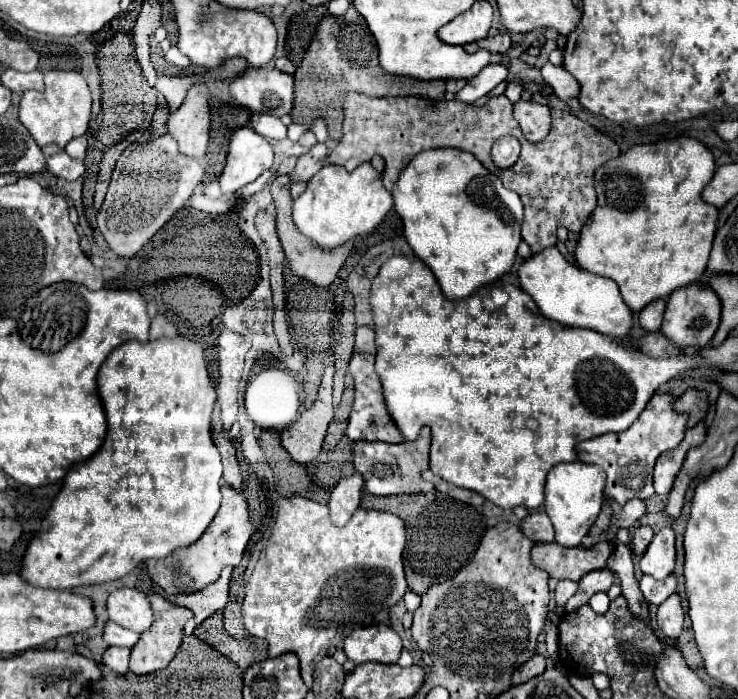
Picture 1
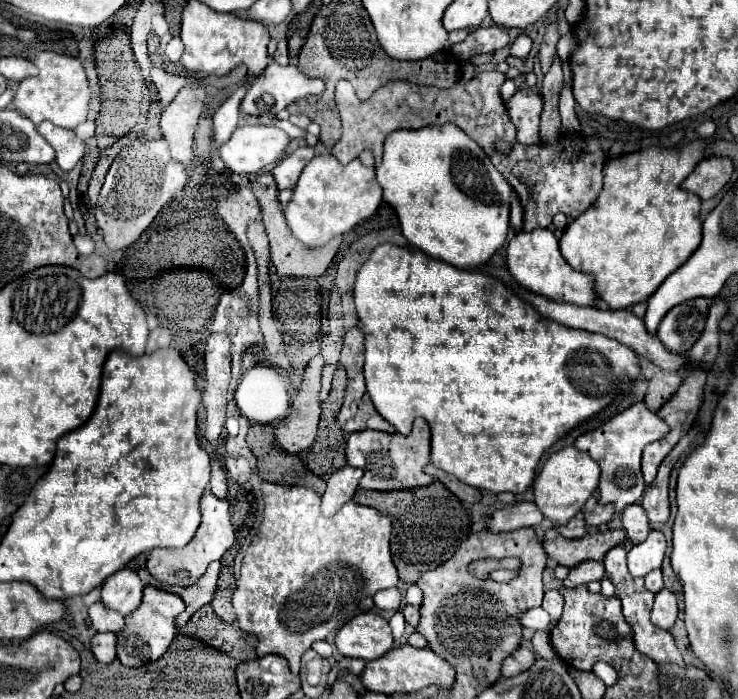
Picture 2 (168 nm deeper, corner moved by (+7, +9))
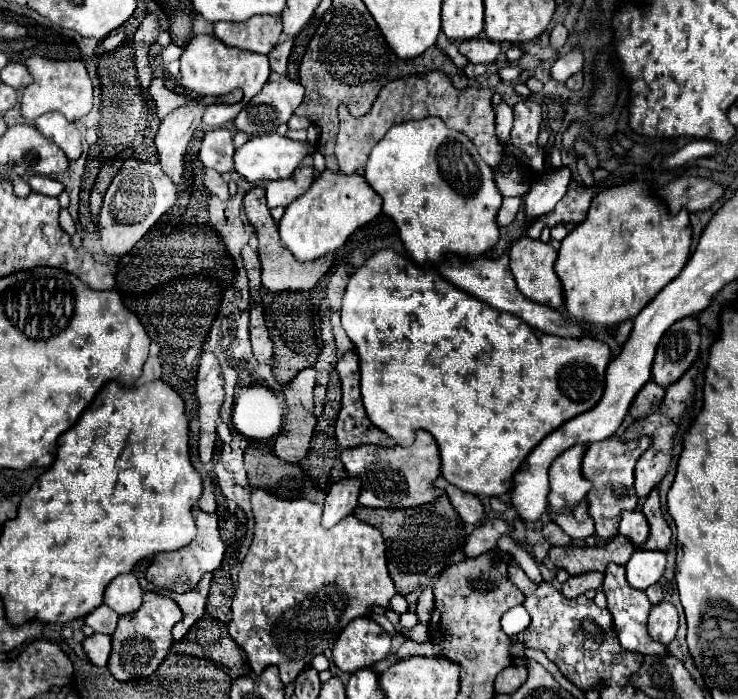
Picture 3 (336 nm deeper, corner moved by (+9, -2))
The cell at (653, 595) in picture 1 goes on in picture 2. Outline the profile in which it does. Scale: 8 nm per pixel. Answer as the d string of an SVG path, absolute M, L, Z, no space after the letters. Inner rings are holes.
M653 570L645 576L645 586L649 592L657 594L663 588L663 578L661 578L661 570Z

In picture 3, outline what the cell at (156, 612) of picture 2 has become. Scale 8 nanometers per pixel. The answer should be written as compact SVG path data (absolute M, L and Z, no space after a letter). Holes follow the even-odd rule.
M147 591L143 595L143 605L135 613L119 617L113 649L111 649L111 655L107 661L111 675L117 681L133 681L133 679L149 677L167 657L167 653L173 645L171 629L179 619L181 619L181 609L173 599Z

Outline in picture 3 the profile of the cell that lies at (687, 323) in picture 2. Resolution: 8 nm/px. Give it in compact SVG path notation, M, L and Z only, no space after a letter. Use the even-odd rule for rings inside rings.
M685 317L673 323L661 337L651 369L651 381L661 387L675 383L697 359L699 353L699 323Z

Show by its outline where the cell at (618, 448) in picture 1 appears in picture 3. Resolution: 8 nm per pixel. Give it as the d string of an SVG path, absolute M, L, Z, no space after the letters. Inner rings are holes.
M609 437L605 441L599 443L591 443L585 457L583 457L583 465L581 465L581 473L585 475L585 479L589 479L593 483L593 489L587 493L587 501L589 501L589 515L595 521L595 535L601 539L611 539L619 533L619 517L623 509L637 509L637 495L633 491L633 467L635 461L639 459L639 455L649 447L649 439L635 439L635 441L627 441L623 443L619 437Z

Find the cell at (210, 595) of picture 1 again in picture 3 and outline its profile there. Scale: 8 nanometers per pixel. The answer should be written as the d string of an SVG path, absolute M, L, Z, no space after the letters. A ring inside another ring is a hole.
M211 573L203 575L199 585L193 591L187 591L183 595L165 591L165 595L171 597L183 611L183 619L173 627L173 639L175 641L183 639L183 635L189 631L189 627L205 613L205 603L207 603L207 595L209 595L209 583L211 583Z

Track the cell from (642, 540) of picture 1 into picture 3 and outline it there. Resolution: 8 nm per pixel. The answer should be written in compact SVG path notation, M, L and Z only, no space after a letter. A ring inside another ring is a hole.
M639 509L637 511L623 511L619 533L625 535L629 541L633 541L633 545L641 547L649 537L649 523Z

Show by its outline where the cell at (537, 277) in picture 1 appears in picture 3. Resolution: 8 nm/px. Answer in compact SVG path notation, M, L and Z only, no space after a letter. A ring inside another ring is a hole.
M523 235L509 249L509 267L513 271L519 291L535 303L541 303L541 305L547 305L553 309L563 309L561 281L557 279L553 265L555 265L555 249L549 243L543 243L541 239L531 239L531 237Z

